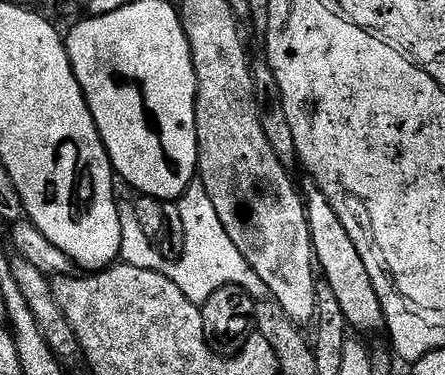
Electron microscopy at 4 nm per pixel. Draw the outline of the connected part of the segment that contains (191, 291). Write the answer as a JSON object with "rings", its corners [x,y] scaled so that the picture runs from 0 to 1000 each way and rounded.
{"rings":[[[454,480],[434,483],[416,515],[398,528],[396,544],[404,584],[413,584],[413,680],[402,696],[371,696],[353,651],[337,643],[333,627],[324,627],[324,613],[306,584],[301,536],[267,533],[272,693],[297,712],[324,712],[324,723],[351,723],[387,744],[387,755],[396,755],[396,765],[404,765],[404,776],[422,787],[427,805],[447,819],[476,797],[476,787],[485,787],[494,765],[515,760],[548,765],[548,776],[557,776],[575,797],[596,795],[600,776],[593,744],[584,744],[584,733],[566,723],[557,691],[539,680],[539,659],[530,659],[512,616],[503,616],[503,595],[494,595],[494,573],[485,573],[485,549],[476,544],[476,531],[467,531],[467,509]]]}

